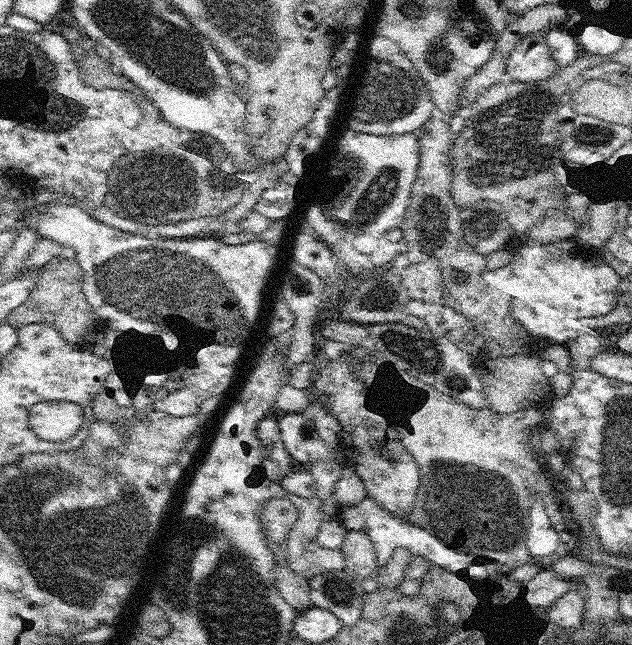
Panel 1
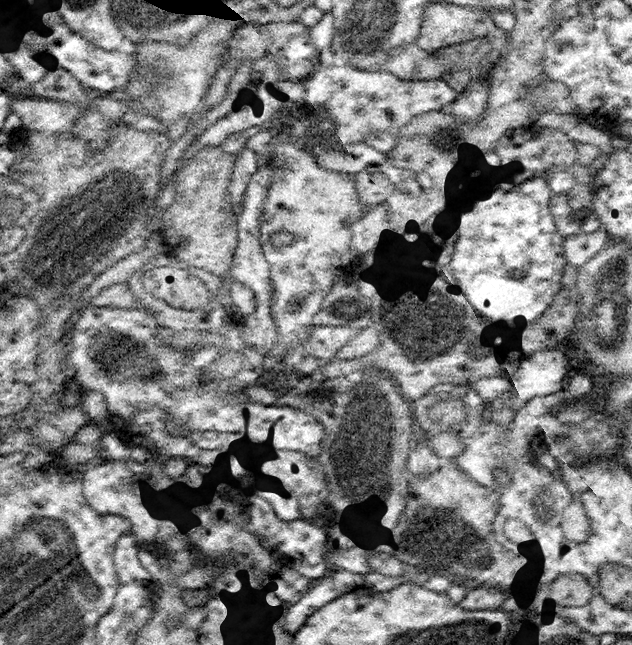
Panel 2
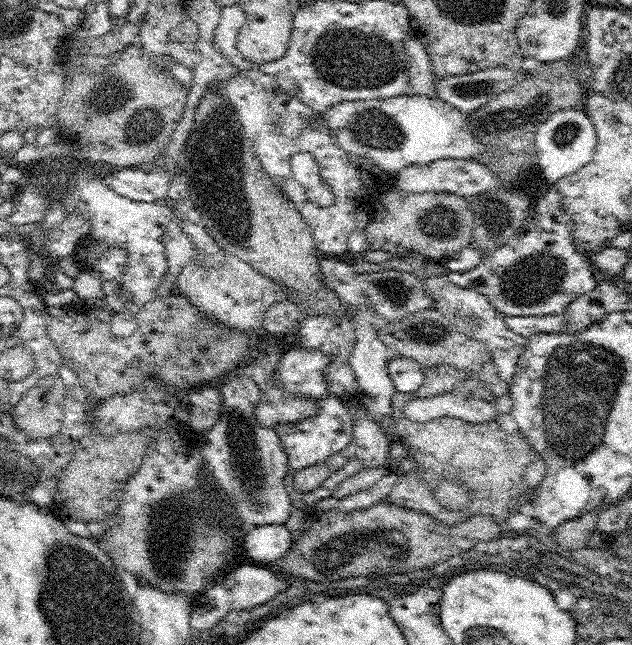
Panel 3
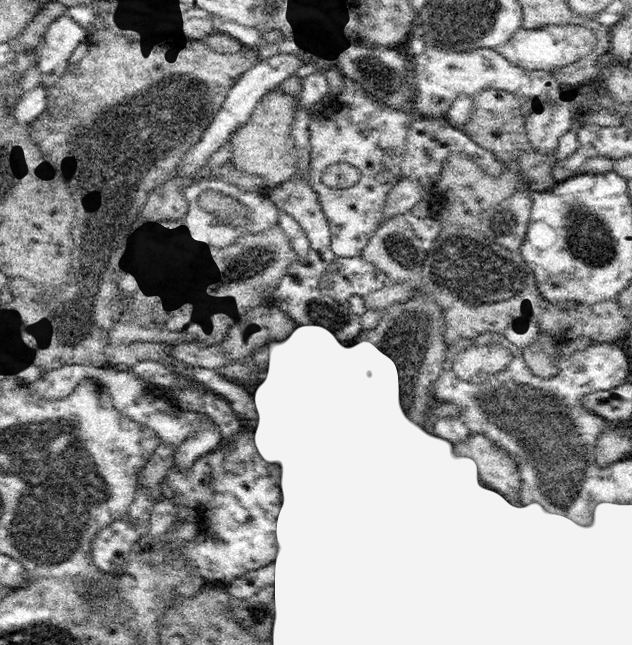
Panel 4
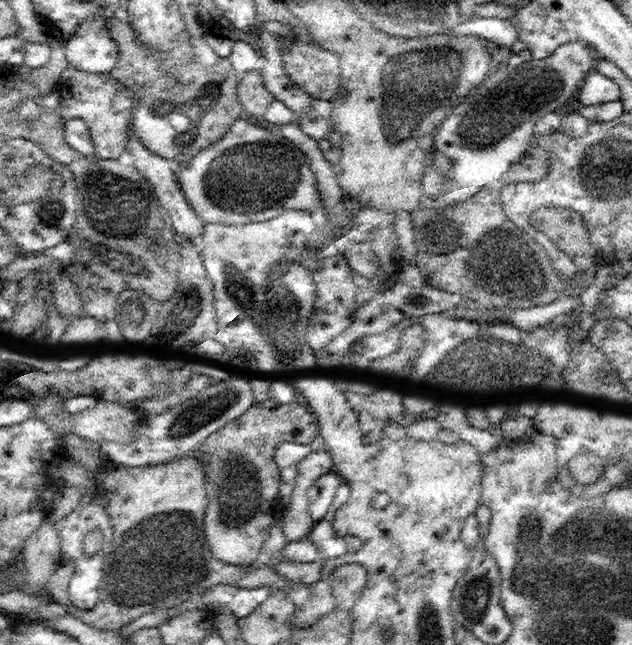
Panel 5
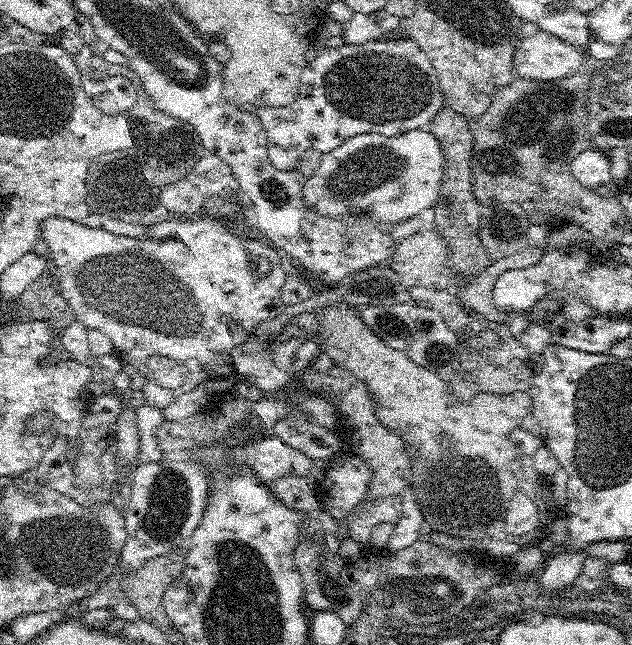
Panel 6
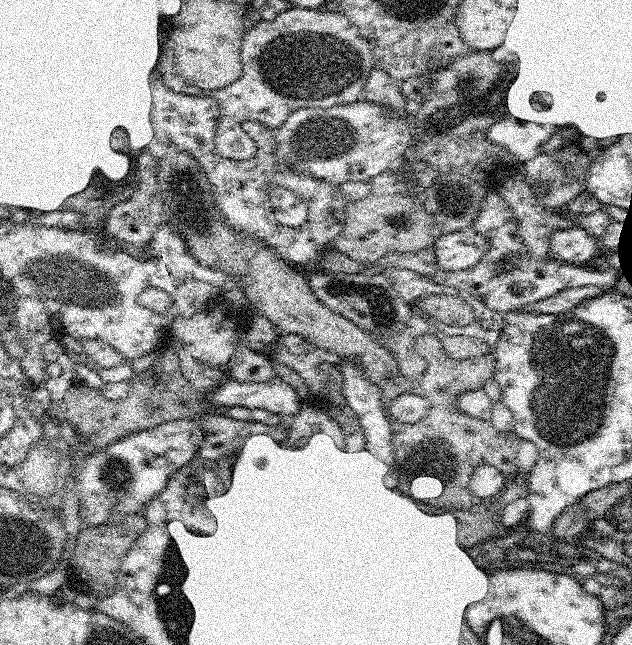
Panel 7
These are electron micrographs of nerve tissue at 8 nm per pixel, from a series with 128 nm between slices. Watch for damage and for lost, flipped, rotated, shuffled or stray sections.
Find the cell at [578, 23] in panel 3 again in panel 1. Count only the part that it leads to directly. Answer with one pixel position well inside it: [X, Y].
[530, 61]

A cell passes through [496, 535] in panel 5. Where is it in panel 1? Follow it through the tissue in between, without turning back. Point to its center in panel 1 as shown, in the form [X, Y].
[70, 545]

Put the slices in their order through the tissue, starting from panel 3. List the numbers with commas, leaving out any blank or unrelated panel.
3, 7, 6, 1, 5, 2, 4

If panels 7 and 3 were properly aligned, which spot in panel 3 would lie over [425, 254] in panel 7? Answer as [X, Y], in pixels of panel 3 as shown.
[451, 258]

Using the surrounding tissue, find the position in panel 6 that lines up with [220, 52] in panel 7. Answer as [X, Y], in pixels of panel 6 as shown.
[283, 71]

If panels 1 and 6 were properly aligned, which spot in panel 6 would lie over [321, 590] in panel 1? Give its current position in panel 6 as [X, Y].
[327, 605]

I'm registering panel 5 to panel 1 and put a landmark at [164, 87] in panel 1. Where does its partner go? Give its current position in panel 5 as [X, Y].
[492, 161]

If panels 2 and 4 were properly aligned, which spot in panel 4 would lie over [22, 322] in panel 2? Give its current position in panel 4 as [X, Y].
[68, 221]

